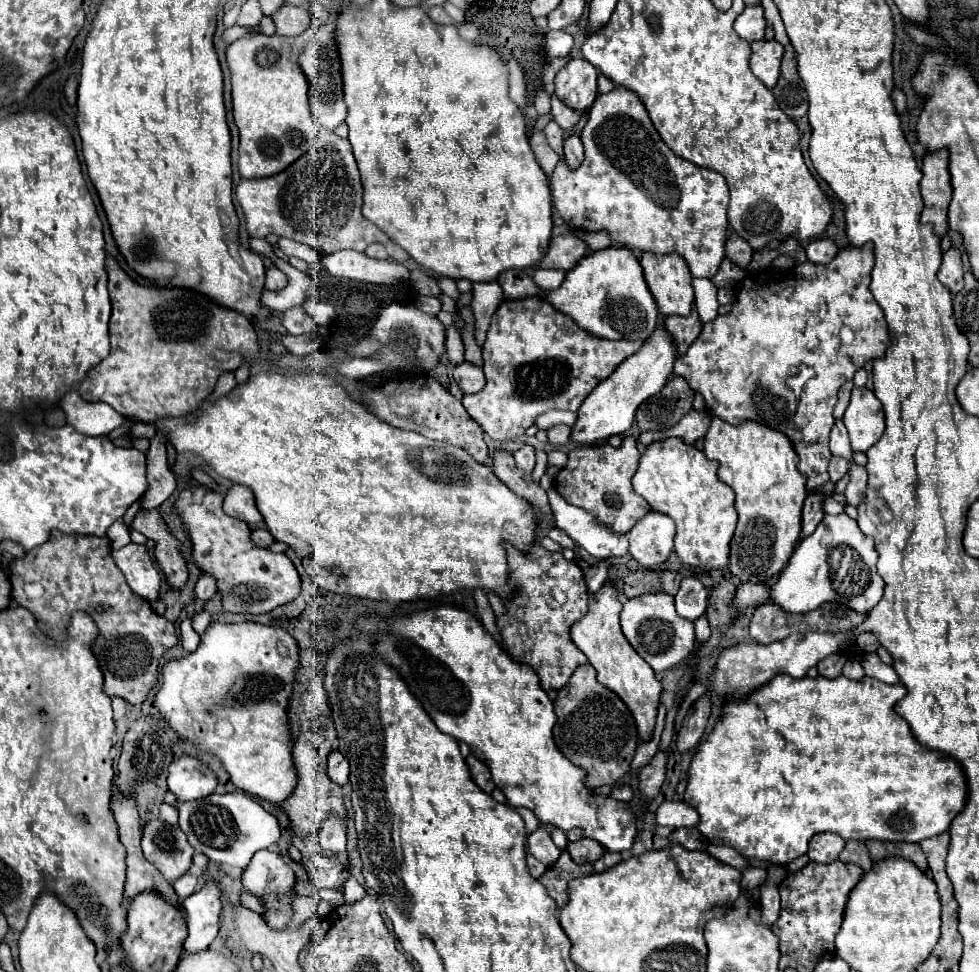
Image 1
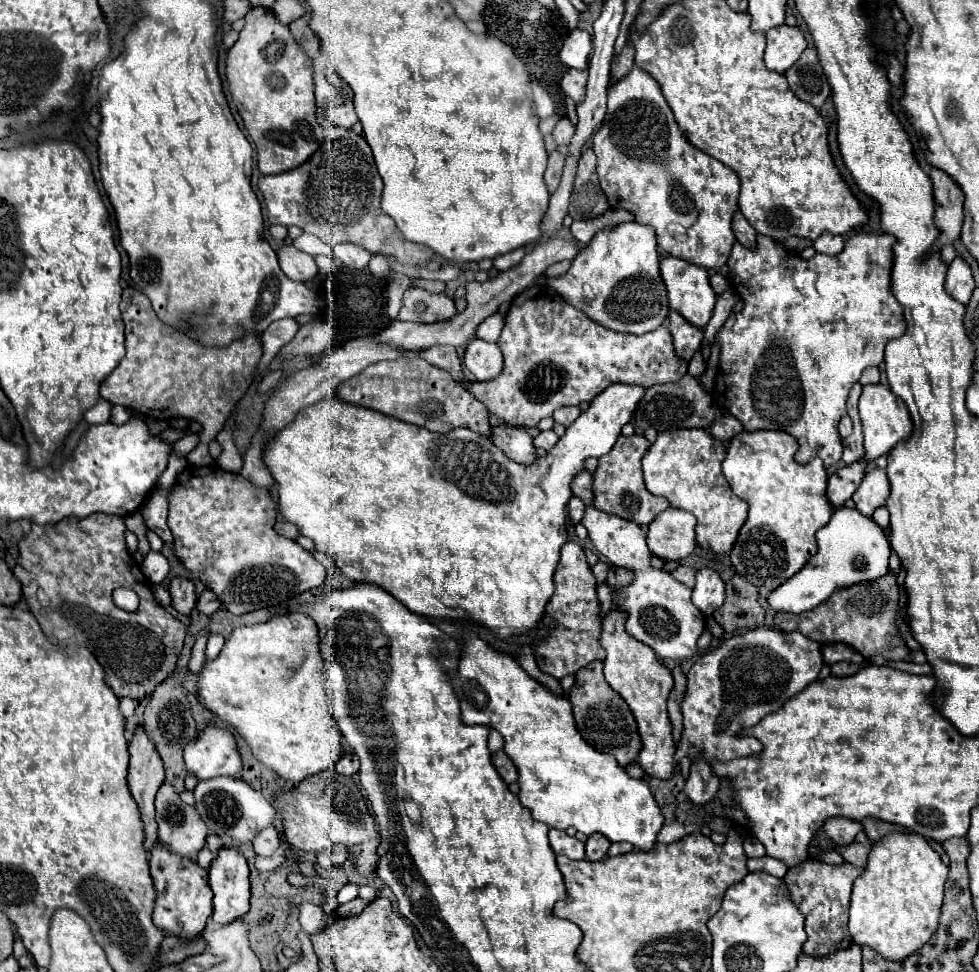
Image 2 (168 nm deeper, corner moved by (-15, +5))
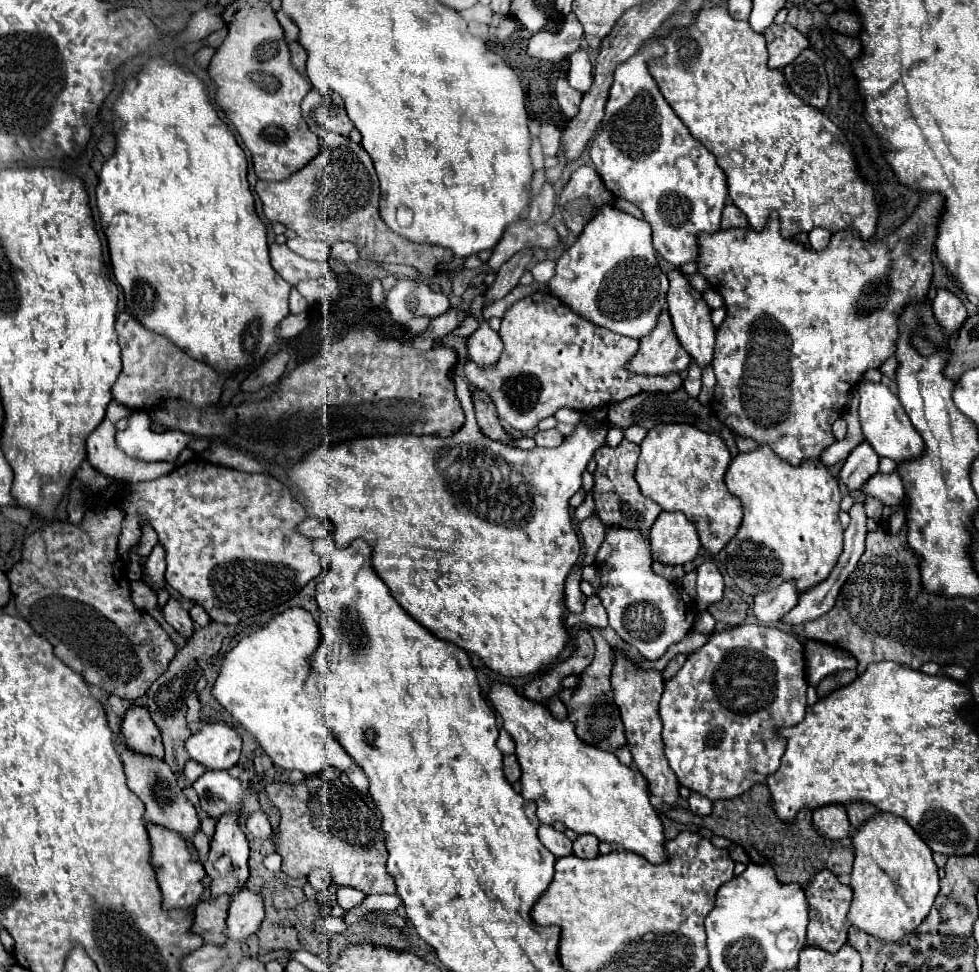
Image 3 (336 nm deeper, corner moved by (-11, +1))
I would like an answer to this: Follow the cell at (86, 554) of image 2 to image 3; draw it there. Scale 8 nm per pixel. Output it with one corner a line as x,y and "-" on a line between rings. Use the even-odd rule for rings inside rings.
111,506
101,512
85,512
79,524
69,520
55,520
47,524
41,532
35,532
25,540
21,562
11,568
9,582
19,614
35,628
35,632
39,632
39,636
45,636
53,644
55,656
59,660
63,660
71,670
79,672
87,684
131,702
145,696
157,676
167,670
169,662
177,654
177,644
151,614
135,608
131,600
127,566
117,552
123,518
125,512
-
29,572
31,578
25,580
35,578
37,582
19,582

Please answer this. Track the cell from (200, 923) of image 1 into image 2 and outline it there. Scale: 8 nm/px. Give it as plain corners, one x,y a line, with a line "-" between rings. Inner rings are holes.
223,846
209,868
213,890
213,922
229,924
249,910
249,864
239,848

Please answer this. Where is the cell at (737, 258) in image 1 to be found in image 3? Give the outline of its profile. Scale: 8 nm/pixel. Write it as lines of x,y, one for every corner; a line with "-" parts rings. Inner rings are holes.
727,204
725,210
723,210
723,218
721,218
721,228
723,230
729,230
729,228
747,228
749,222
747,218
743,216
743,212
733,206
733,204

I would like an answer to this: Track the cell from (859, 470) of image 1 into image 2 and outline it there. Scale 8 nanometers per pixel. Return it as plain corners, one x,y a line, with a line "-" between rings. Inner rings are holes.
871,466
867,470
861,486
853,494
853,502
855,502
855,508
863,516
871,516
875,512
875,508
885,506
885,500
889,494
891,494
891,486
885,476
885,470

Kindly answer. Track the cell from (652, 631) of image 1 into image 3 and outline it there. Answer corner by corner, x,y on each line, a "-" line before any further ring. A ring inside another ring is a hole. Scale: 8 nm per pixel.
609,526
595,560
601,576
597,596
609,614
609,626
647,660
659,660
671,644
681,642
689,628
693,628
697,604
679,584
657,576
651,570
651,562
647,536
637,530

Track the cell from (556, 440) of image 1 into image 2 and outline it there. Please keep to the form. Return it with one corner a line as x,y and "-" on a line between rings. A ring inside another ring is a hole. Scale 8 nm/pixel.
563,406
563,408
557,408
553,412
553,420
563,424
563,426
571,426
571,422
581,414
579,406

